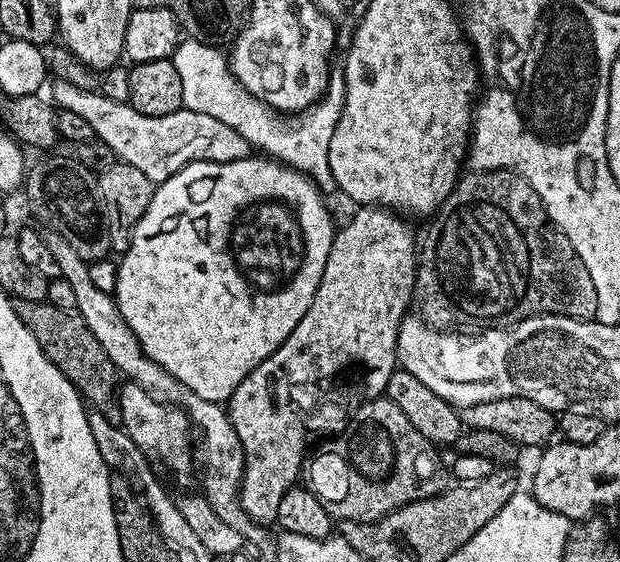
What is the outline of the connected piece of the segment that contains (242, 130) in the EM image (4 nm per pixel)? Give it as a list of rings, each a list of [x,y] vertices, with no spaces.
[[[184,37],[170,57],[181,75],[183,109],[205,112],[221,124],[229,124],[233,132],[245,136],[247,142],[261,149],[266,155],[299,170],[307,175],[320,191],[336,189],[333,172],[329,168],[329,140],[333,140],[333,128],[337,128],[344,108],[345,82],[342,65],[331,69],[331,81],[327,83],[327,93],[315,105],[298,115],[296,126],[282,126],[276,111],[255,98],[231,75],[229,58],[220,47],[199,42],[196,38]]]

